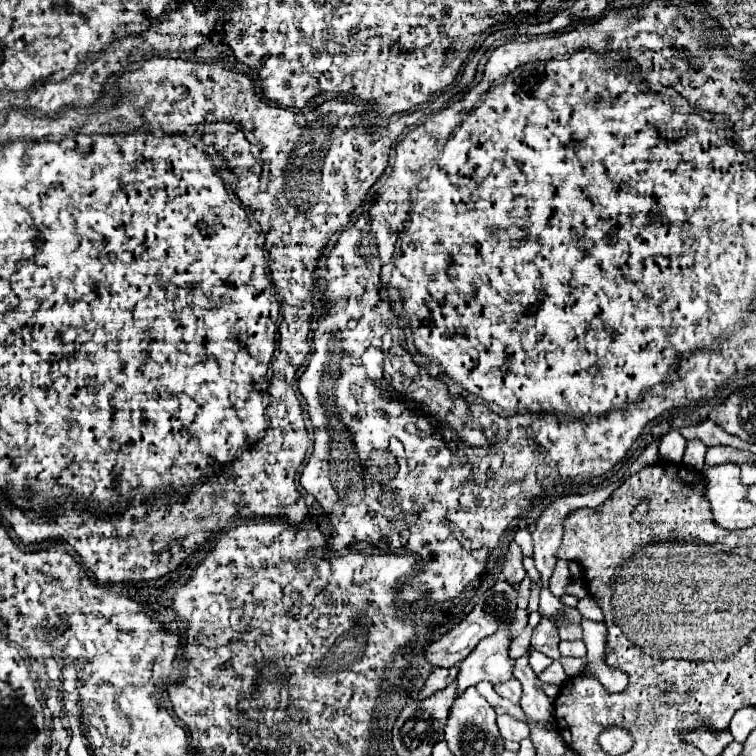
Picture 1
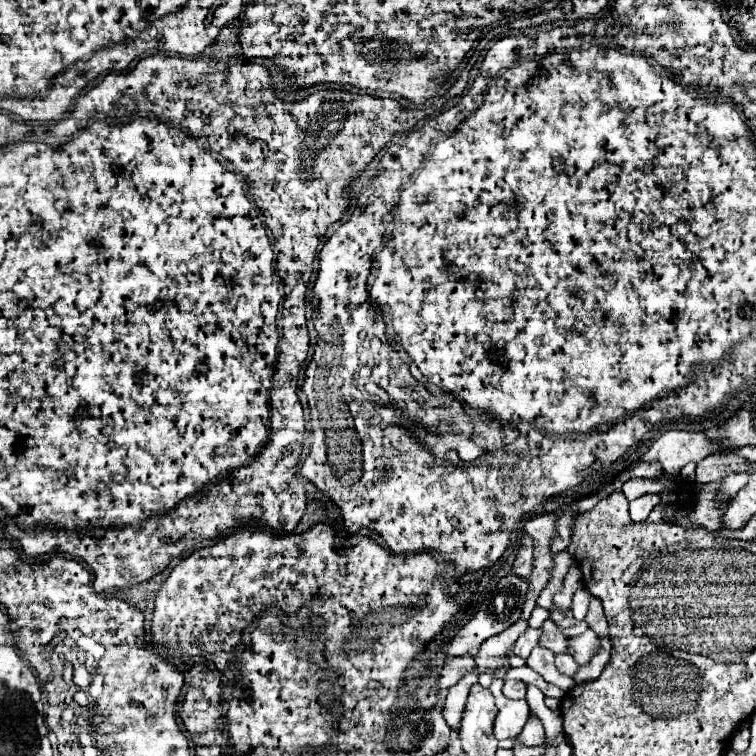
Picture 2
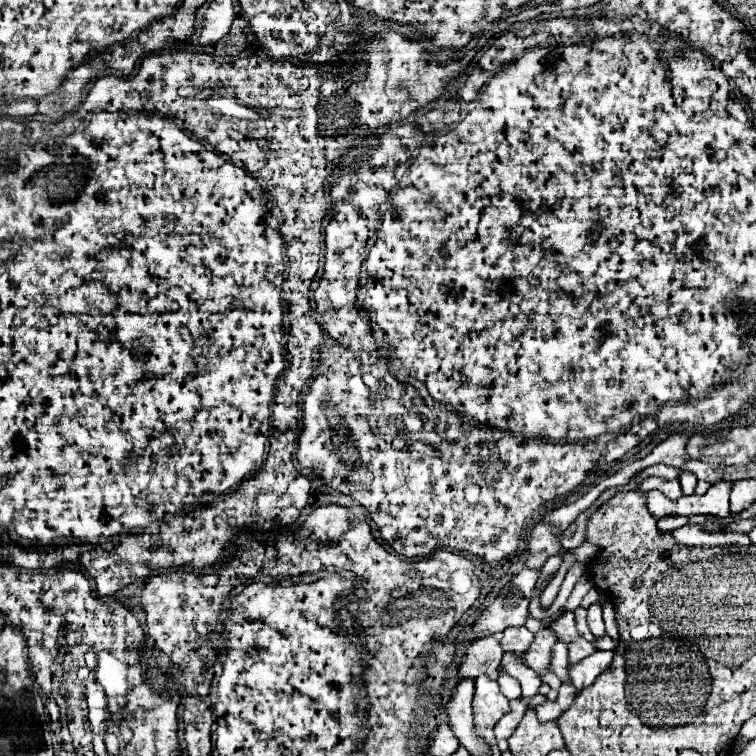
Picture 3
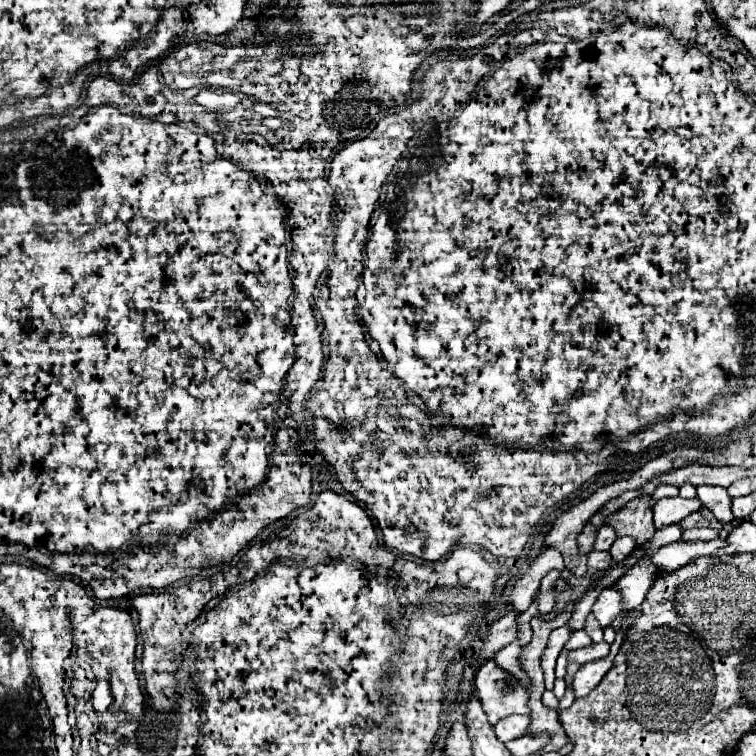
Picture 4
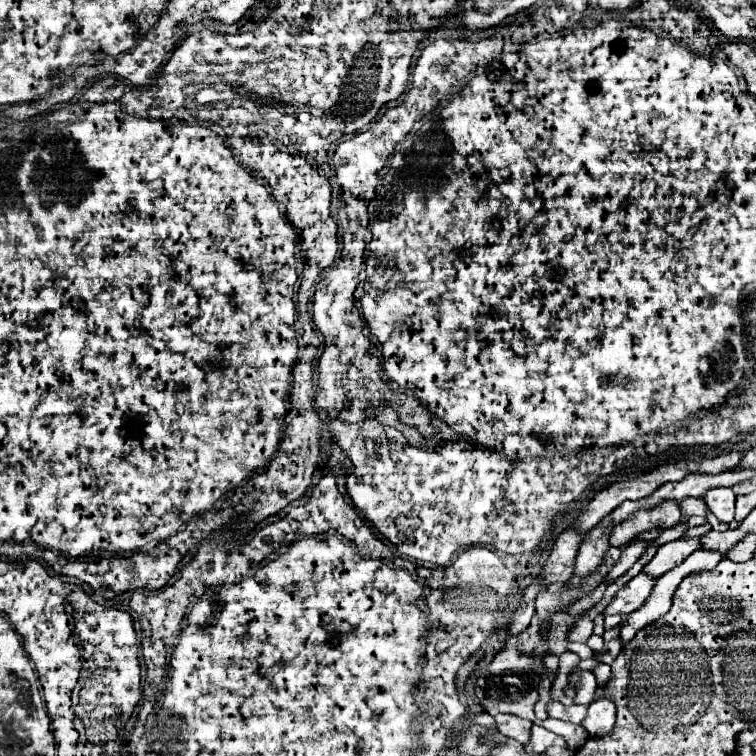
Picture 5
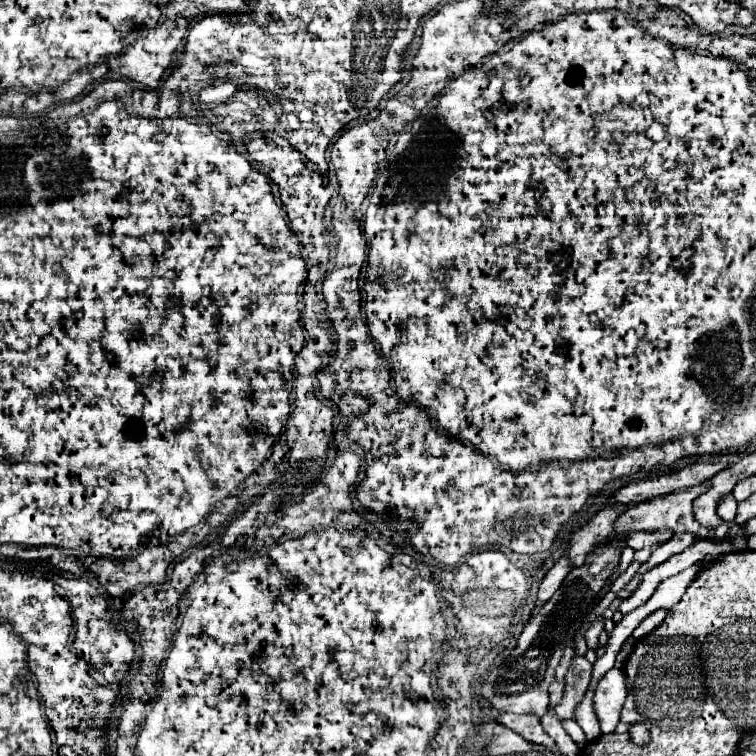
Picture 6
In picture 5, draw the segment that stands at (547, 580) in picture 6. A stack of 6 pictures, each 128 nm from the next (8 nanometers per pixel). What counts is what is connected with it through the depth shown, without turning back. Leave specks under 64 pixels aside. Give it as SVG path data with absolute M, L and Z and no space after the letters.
M532 584L530 588L526 588L524 592L524 600L520 602L520 606L516 608L512 620L510 620L510 626L508 626L508 636L516 636L520 634L522 630L528 628L530 624L530 618L534 616L534 596L540 592L540 586L538 584Z

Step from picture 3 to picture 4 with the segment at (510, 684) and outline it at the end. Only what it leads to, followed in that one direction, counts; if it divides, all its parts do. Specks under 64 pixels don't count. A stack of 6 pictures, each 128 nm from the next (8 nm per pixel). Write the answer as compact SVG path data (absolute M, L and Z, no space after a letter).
M514 640L514 642L508 644L506 648L502 648L502 650L496 654L494 660L498 660L500 668L504 668L508 674L512 672L514 678L528 689L531 686L530 680L524 670L518 666L518 654L520 654L520 650L522 650L522 646L518 644L518 640Z

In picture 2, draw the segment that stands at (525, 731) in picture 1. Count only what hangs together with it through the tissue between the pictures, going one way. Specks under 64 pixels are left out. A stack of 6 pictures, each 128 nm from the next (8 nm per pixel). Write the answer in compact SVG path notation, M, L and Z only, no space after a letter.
M494 678L489 689L494 695L496 700L496 708L498 708L498 714L496 714L496 722L494 722L494 736L498 740L502 738L516 738L526 720L528 720L528 702L526 700L510 700L506 698L502 691L499 690L499 683L503 683L504 678Z

